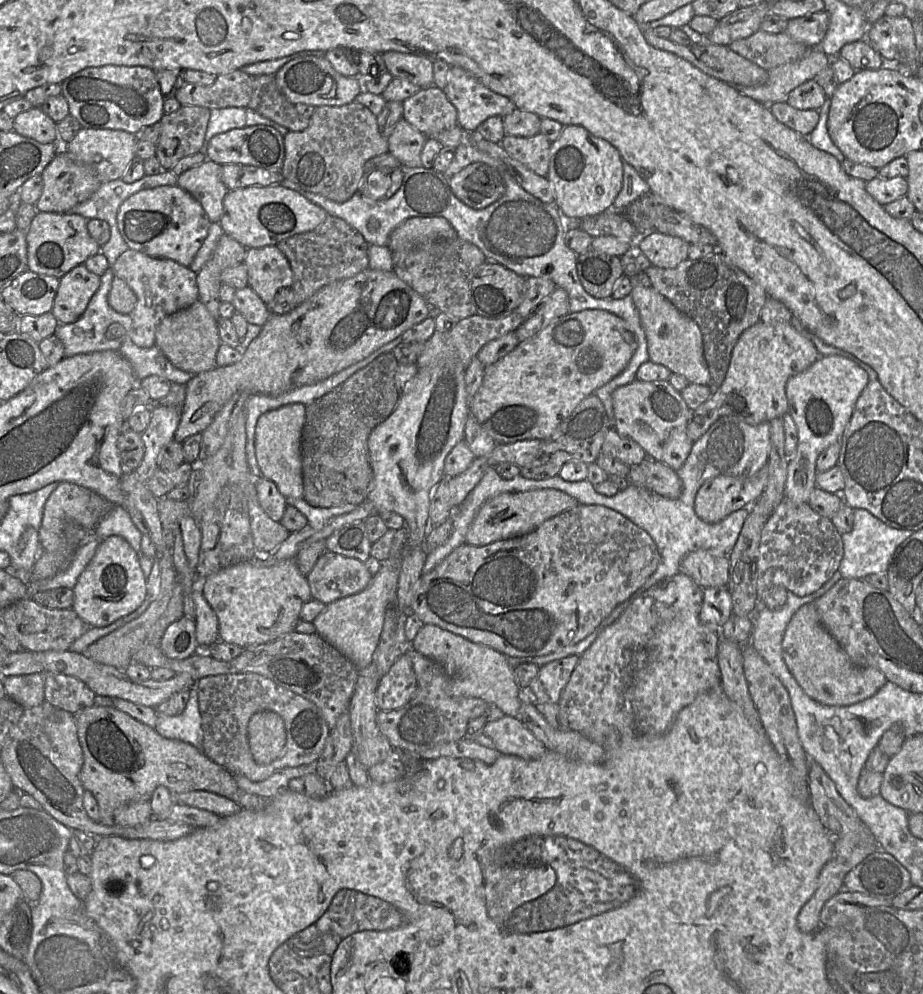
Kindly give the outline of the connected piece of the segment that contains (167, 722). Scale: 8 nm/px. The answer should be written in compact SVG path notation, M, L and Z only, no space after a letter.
M196 683L190 688L190 698L184 711L175 716L157 714L155 730L165 738L181 740L198 749L202 748L203 730Z

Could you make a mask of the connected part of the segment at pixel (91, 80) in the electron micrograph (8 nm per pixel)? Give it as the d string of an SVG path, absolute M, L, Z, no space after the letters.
M105 65L87 67L61 83L61 95L66 99L69 115L83 128L112 129L137 134L142 128L160 121L165 114L163 95L154 70L144 66Z

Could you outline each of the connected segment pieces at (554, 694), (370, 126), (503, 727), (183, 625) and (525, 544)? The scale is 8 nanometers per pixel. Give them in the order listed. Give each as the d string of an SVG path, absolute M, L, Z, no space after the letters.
M571 655L540 667L528 689L535 704L558 703L561 692L567 685L579 659L580 656Z
M353 101L339 106L317 106L310 125L303 131L284 136L285 157L282 176L303 190L320 194L335 202L350 199L360 185L365 163L388 153L388 140L378 128L377 116L366 106Z
M508 715L488 722L473 740L501 754L523 759L537 759L548 751L519 718Z
M184 615L170 624L162 637L160 647L167 657L179 660L187 659L200 652L196 640L195 621Z
M578 505L545 521L532 532L516 538L496 541L481 547L463 543L433 570L421 575L414 588L411 611L416 613L424 624L437 625L474 643L491 647L506 657L539 657L575 645L589 636L619 604L628 600L644 585L657 569L659 562L657 545L644 529L610 508L600 505Z

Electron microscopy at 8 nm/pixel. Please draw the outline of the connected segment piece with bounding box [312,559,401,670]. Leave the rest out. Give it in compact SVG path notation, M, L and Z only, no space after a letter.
M388 559L383 561L364 590L327 604L312 621L316 633L347 657L358 670L372 662L382 633L386 609L396 598L400 570L401 565L397 568L390 566Z

